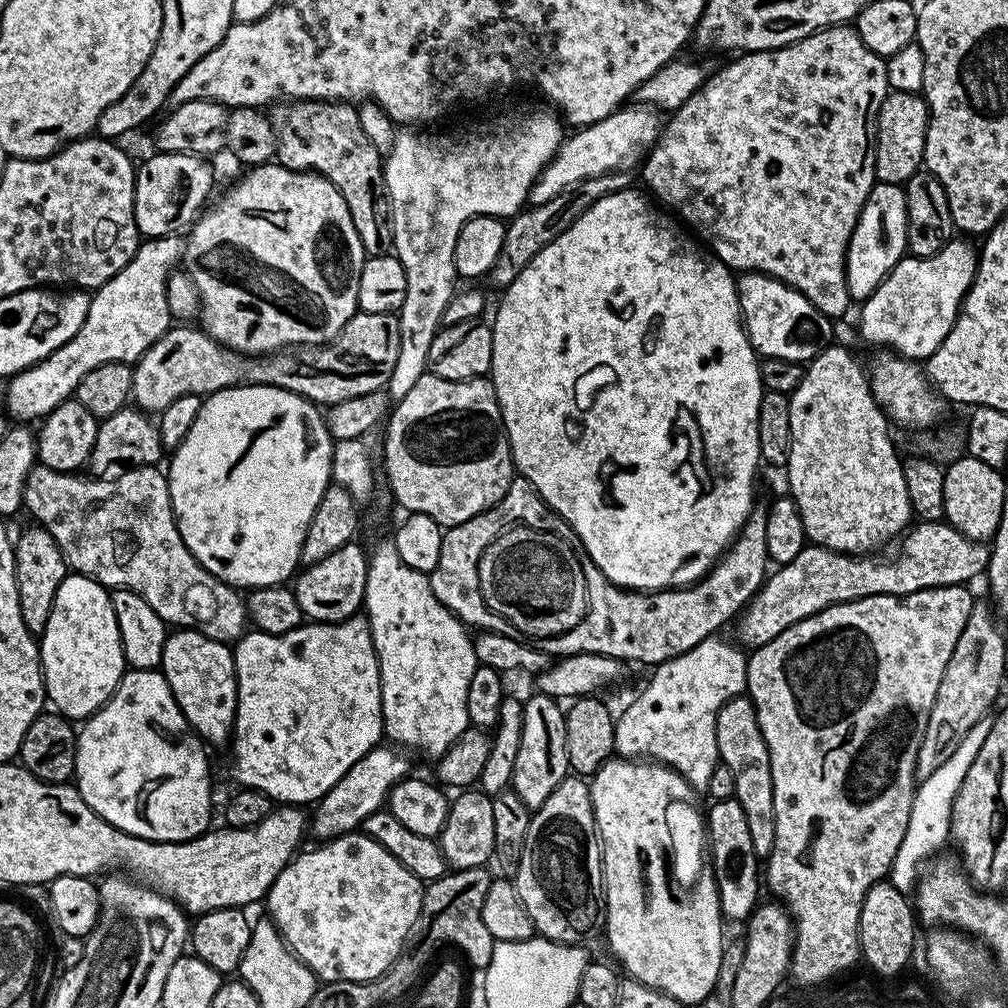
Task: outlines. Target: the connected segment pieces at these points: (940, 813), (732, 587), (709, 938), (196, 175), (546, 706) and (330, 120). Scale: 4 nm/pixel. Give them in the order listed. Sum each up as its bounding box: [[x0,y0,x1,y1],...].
[[887,715,993,894],[554,506,770,666],[590,758,726,1006],[134,152,212,237],[510,695,570,810],[270,100,394,255]]

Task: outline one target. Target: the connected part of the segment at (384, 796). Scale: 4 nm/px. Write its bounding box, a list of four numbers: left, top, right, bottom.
[310,747,409,841]

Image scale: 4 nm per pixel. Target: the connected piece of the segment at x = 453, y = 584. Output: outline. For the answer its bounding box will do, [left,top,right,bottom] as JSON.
[428,474,573,631]

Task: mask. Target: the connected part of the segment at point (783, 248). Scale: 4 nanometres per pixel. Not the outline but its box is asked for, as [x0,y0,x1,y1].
[642,26,890,318]

